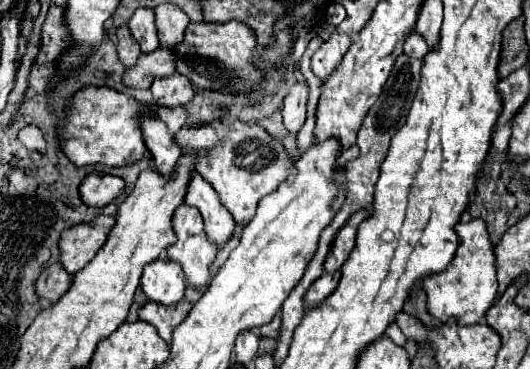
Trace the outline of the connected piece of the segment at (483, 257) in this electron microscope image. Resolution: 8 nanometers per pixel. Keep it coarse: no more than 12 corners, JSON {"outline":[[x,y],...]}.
{"outline":[[481,218],[457,224],[447,270],[423,280],[429,312],[481,324],[497,298]]}

